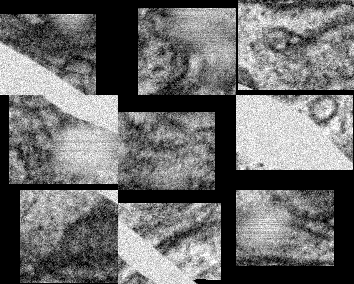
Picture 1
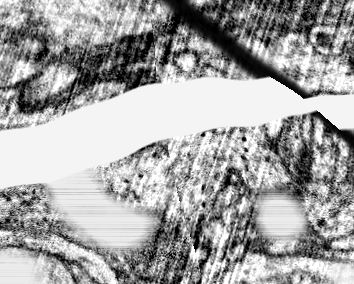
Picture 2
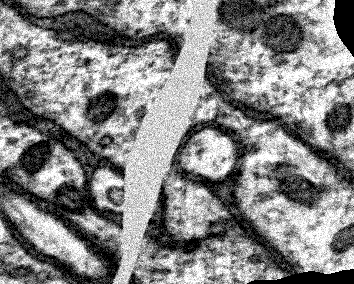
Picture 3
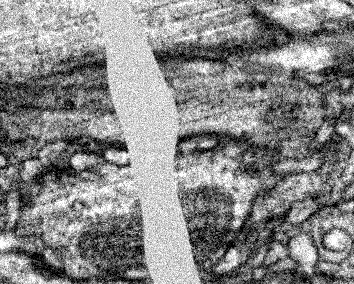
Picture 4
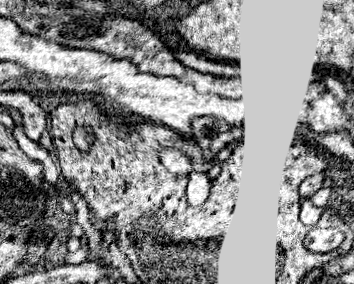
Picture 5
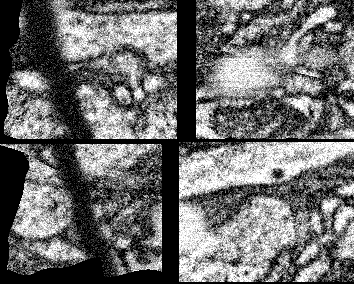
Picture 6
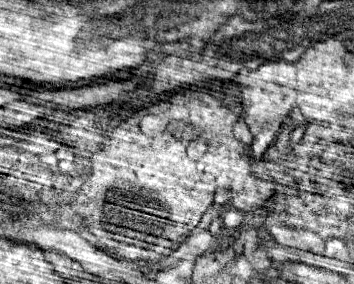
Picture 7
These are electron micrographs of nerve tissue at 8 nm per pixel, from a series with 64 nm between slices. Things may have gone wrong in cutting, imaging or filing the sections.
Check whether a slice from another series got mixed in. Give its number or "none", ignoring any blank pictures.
3

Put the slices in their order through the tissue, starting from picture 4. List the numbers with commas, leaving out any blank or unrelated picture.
4, 6, 5, 1, 2, 7

